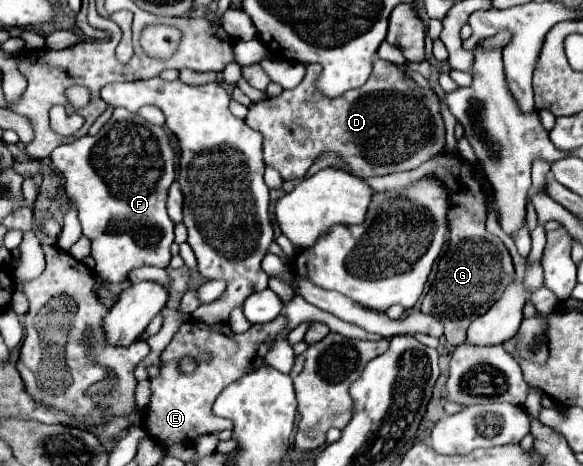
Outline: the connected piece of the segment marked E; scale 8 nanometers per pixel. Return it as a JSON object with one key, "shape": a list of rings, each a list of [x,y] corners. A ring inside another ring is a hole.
{"shape":[[[278,315],[274,321],[262,325],[252,325],[252,329],[246,333],[234,333],[228,323],[208,325],[200,321],[186,321],[160,355],[162,371],[160,377],[152,381],[152,397],[144,415],[144,427],[148,427],[152,437],[160,439],[160,443],[190,441],[198,435],[232,429],[234,423],[230,419],[214,415],[212,403],[224,387],[254,371],[258,365],[268,365],[266,353],[272,349],[274,341],[284,329],[284,315]],[[180,355],[192,355],[198,361],[198,369],[192,375],[178,371]]]}

